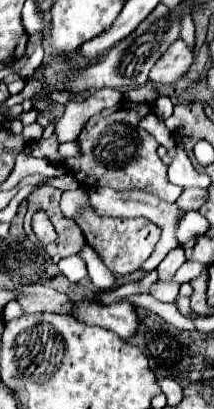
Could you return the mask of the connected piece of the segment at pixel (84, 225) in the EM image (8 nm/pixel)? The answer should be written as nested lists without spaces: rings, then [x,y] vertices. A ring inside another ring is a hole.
[[[82,188],[78,190],[66,190],[62,192],[62,214],[70,220],[74,220],[80,230],[84,232],[86,242],[96,248],[96,252],[102,256],[104,264],[120,276],[128,276],[148,260],[148,256],[154,252],[156,242],[160,240],[160,228],[150,222],[148,218],[108,218],[108,216],[96,216],[92,212],[92,204],[88,204],[88,192]]]

